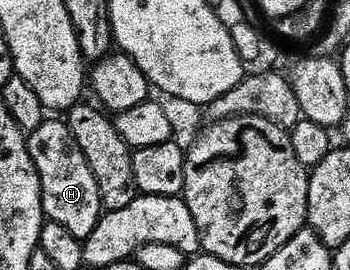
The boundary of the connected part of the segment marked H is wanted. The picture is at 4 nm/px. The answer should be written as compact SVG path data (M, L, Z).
M59 117L44 118L43 123L27 135L27 148L39 174L44 216L57 221L57 225L65 225L65 229L69 229L73 237L80 241L86 240L93 233L103 206L99 200L93 169L89 169L89 161L85 161L66 122Z

